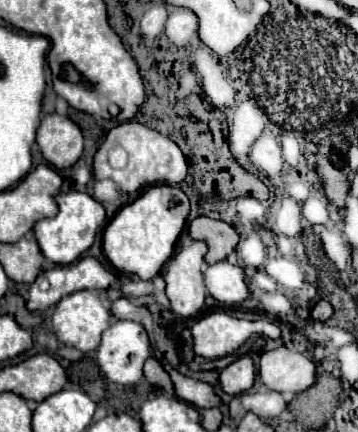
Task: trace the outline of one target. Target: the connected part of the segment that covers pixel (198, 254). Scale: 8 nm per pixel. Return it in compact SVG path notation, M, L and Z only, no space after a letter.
M189 242L179 250L177 256L171 258L169 270L165 272L165 294L171 302L171 310L183 318L195 316L205 302L205 252L205 242Z

